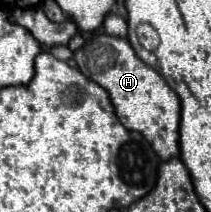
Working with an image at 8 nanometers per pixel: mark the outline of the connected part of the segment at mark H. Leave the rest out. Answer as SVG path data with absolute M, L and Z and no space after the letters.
M102 30L86 34L84 46L74 52L74 60L86 78L94 80L108 92L122 126L140 132L162 160L178 156L180 150L176 150L176 122L180 122L180 100L176 98L176 92L164 82L164 78L156 74L156 70L140 62L126 38L108 36Z

